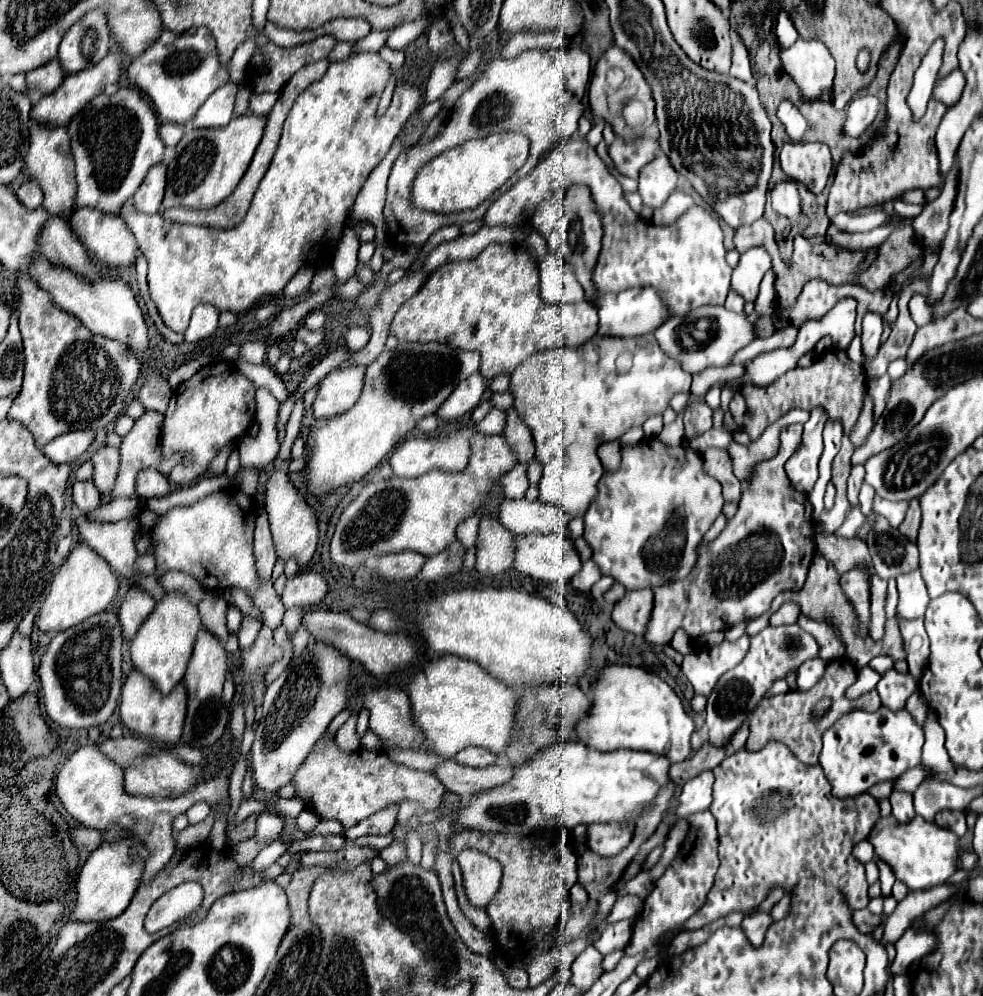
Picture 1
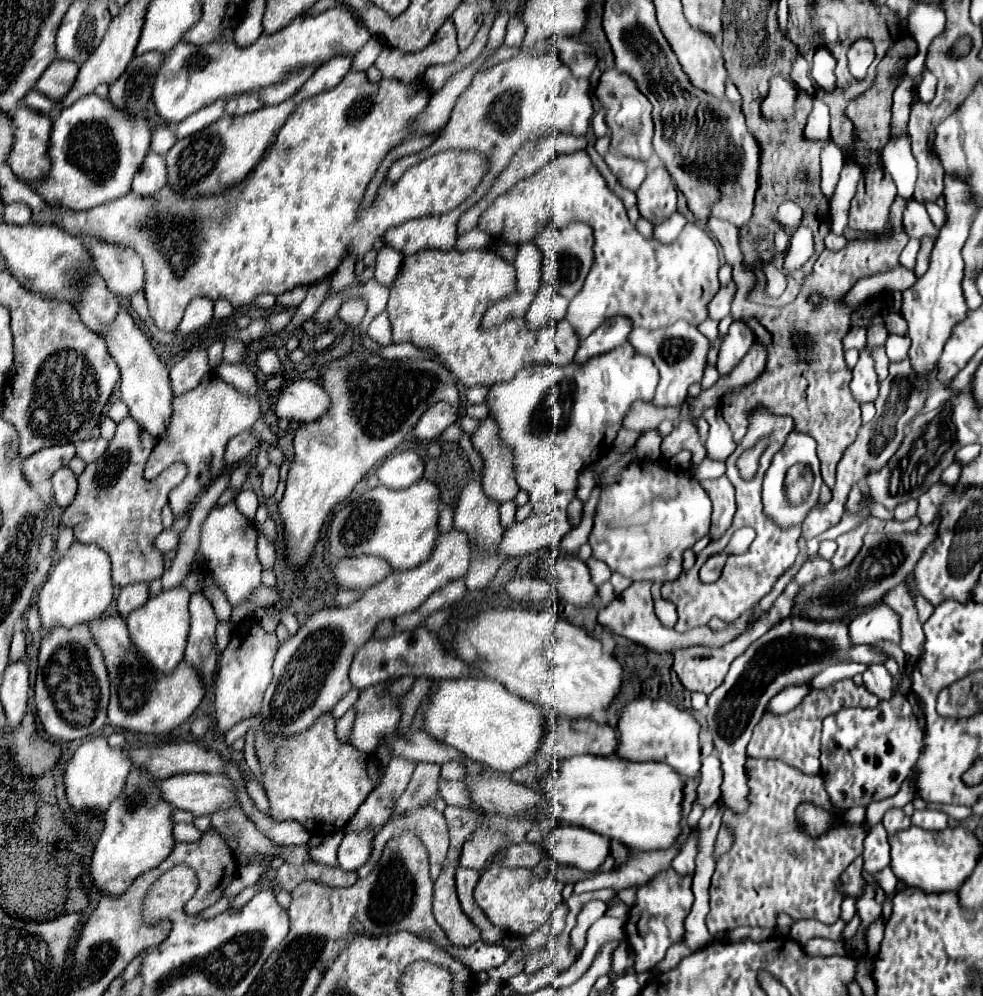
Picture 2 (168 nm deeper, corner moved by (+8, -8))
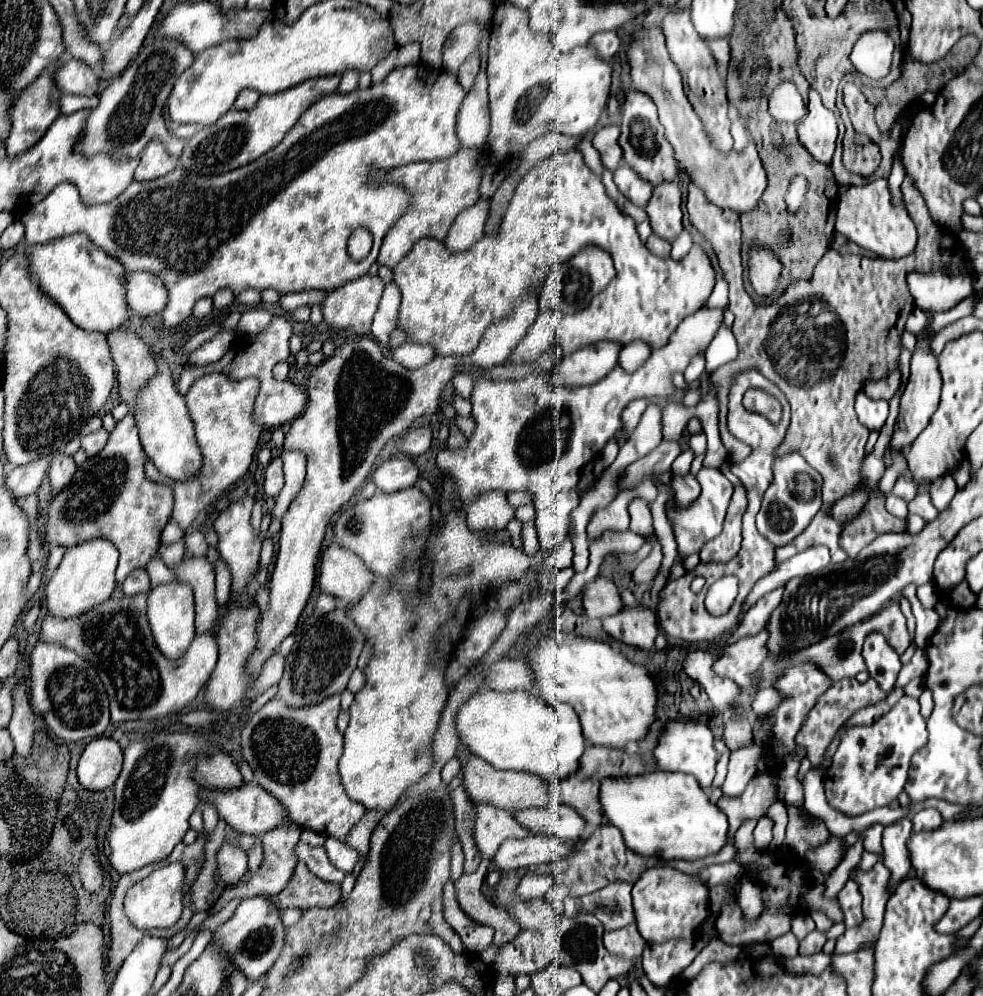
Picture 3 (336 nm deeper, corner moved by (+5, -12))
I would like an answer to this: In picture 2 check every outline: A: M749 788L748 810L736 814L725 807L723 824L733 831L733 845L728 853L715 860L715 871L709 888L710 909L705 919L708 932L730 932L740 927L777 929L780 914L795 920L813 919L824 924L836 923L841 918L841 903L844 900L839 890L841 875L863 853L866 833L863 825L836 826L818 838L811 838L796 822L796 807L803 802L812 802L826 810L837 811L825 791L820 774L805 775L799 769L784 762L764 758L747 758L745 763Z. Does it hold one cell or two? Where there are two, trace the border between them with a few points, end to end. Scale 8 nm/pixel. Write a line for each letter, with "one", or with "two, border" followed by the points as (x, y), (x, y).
A: one

